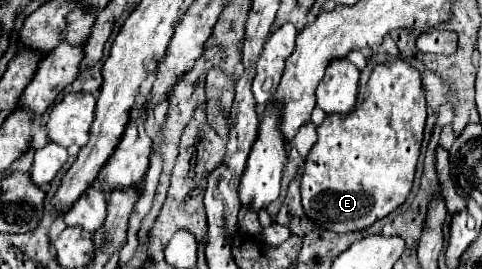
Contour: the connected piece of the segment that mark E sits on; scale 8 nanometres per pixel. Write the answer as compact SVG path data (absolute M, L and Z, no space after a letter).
M396 57L394 61L390 59L386 65L374 67L368 87L368 97L352 113L326 115L324 123L316 129L318 141L314 143L304 161L304 173L300 183L304 213L314 225L332 233L362 231L374 221L392 213L396 207L400 207L412 189L414 171L420 157L420 143L426 125L426 99L420 73L406 61Z

